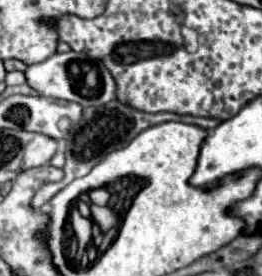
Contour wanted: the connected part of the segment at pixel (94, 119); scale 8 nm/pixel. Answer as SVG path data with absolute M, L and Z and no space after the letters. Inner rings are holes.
M118 100L114 102L108 102L106 106L88 106L84 108L82 112L82 118L78 124L74 124L66 136L66 164L64 164L64 178L60 182L54 182L54 184L44 184L34 200L32 200L32 206L34 208L40 208L44 206L50 198L54 198L54 194L58 194L58 190L62 190L66 184L70 184L74 178L80 178L80 176L86 176L102 158L106 158L106 154L114 152L114 150L120 150L122 146L128 146L142 130L150 128L150 126L156 126L156 124L162 124L162 122L168 122L168 120L180 120L180 122L188 122L188 124L196 124L196 126L202 126L206 130L212 130L214 126L218 126L218 122L222 120L216 120L216 118L200 118L200 116L178 116L178 114L172 114L172 112L158 112L158 114L148 114L148 112L140 112L140 110L134 110Z

